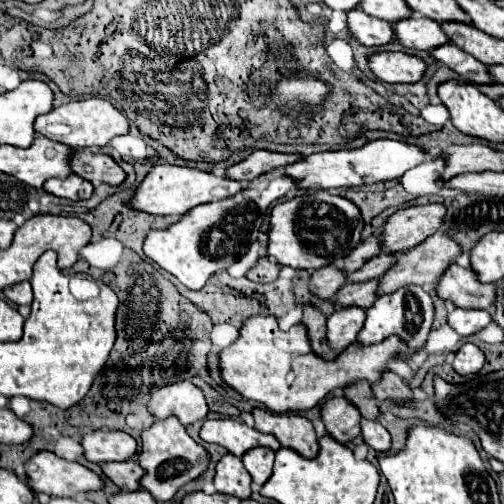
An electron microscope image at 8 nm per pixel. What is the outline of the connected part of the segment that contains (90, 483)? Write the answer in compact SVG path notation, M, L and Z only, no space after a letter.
M39 452L29 460L29 484L35 492L49 496L79 498L93 490L103 490L105 482L79 462L69 462L53 452Z

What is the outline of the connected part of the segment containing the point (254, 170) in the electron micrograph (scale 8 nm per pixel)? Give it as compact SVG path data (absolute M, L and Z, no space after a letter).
M255 150L251 156L247 156L243 162L231 166L227 170L227 176L239 182L249 182L265 172L271 172L281 166L289 166L299 162L303 156L301 154L281 154L281 152L271 152L271 150Z

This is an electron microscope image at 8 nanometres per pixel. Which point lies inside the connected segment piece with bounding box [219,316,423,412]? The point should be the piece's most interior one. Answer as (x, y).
(278, 367)

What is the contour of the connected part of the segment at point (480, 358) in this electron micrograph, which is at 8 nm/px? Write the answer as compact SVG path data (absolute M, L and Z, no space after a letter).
M467 342L457 350L455 360L453 360L453 368L457 374L469 376L469 374L479 372L483 368L483 362L485 362L485 354L481 352L481 348Z

